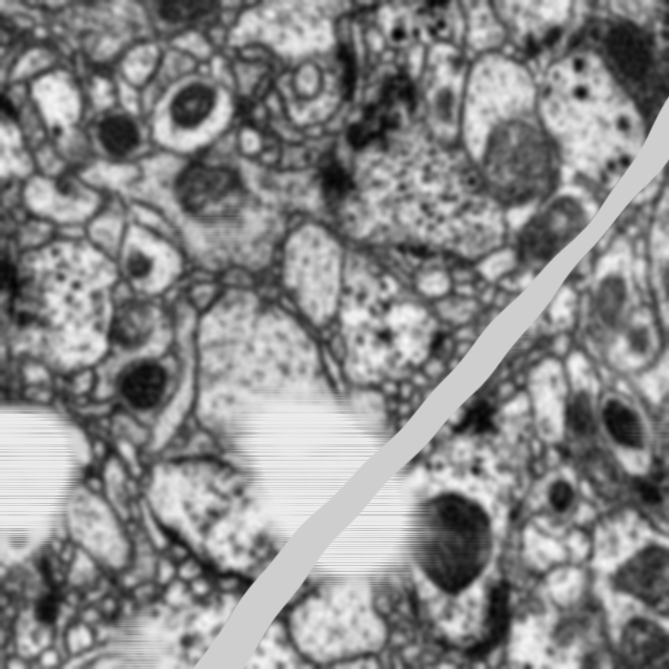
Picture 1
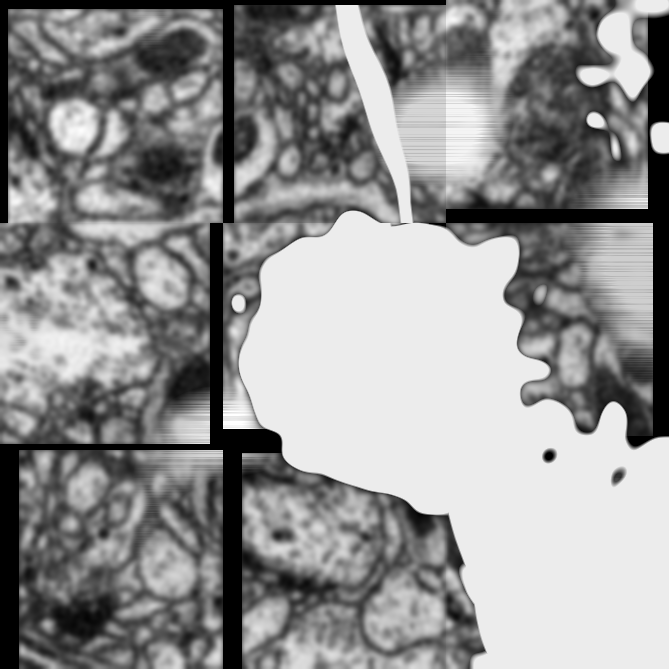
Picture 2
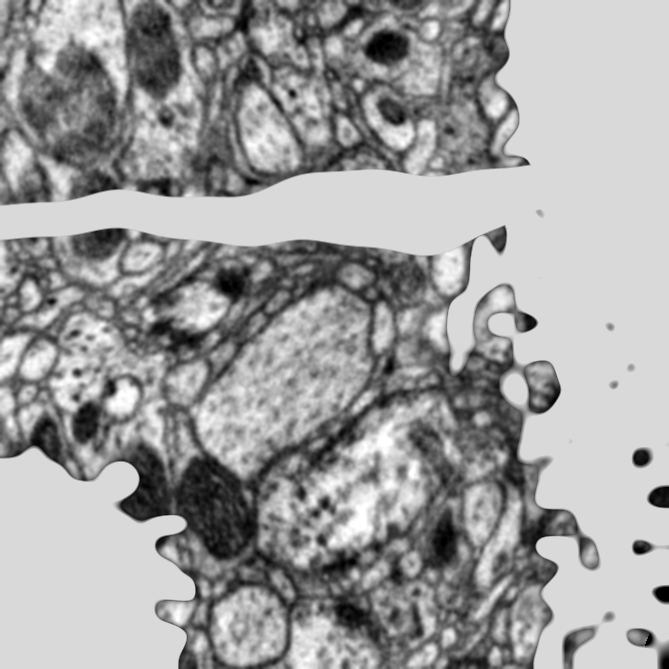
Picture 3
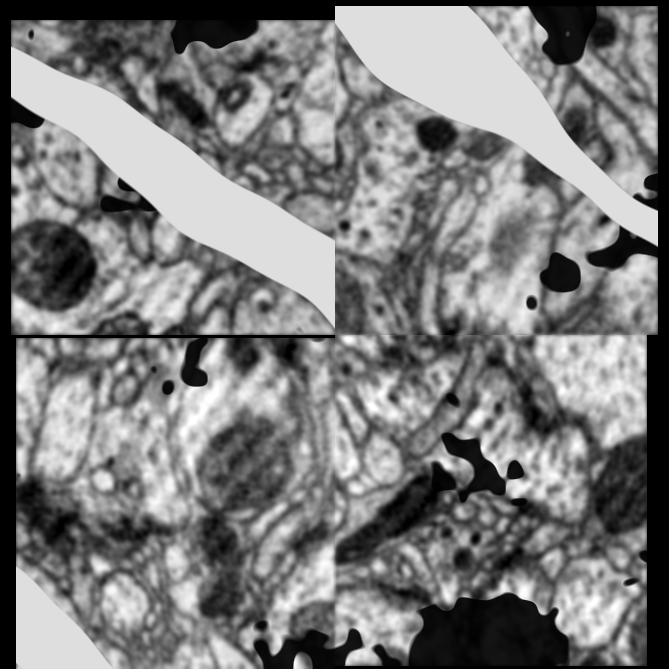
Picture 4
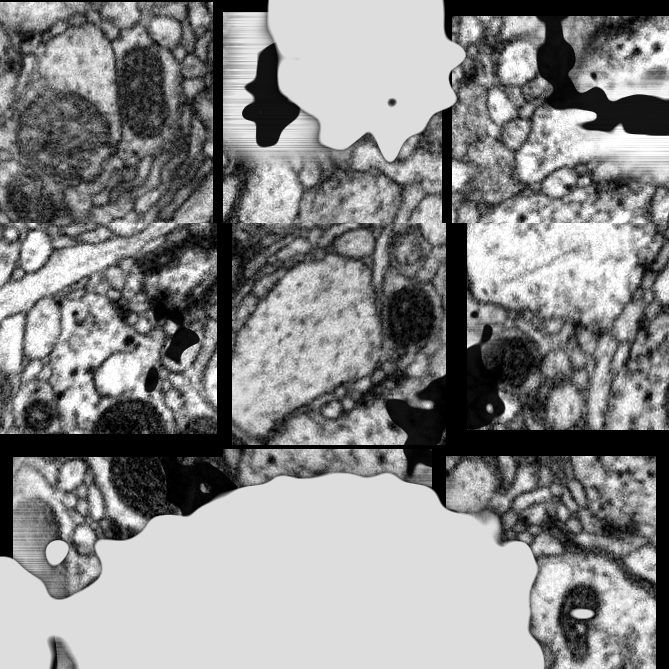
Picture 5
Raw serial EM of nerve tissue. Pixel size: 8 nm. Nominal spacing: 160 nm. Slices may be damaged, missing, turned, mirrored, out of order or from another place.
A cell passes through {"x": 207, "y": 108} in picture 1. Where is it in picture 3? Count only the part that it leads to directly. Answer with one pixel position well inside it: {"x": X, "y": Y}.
{"x": 388, "y": 120}

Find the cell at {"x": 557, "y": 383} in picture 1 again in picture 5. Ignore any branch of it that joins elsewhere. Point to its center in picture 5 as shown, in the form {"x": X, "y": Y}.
{"x": 42, "y": 327}

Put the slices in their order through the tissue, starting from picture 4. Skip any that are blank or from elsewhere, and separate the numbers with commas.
4, 3, 5, 2, 1

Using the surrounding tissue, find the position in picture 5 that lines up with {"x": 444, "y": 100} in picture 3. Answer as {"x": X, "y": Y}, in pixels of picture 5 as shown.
{"x": 466, "y": 123}

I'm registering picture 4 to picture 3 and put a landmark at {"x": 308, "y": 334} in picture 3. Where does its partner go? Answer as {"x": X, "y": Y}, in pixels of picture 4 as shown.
{"x": 294, "y": 326}

